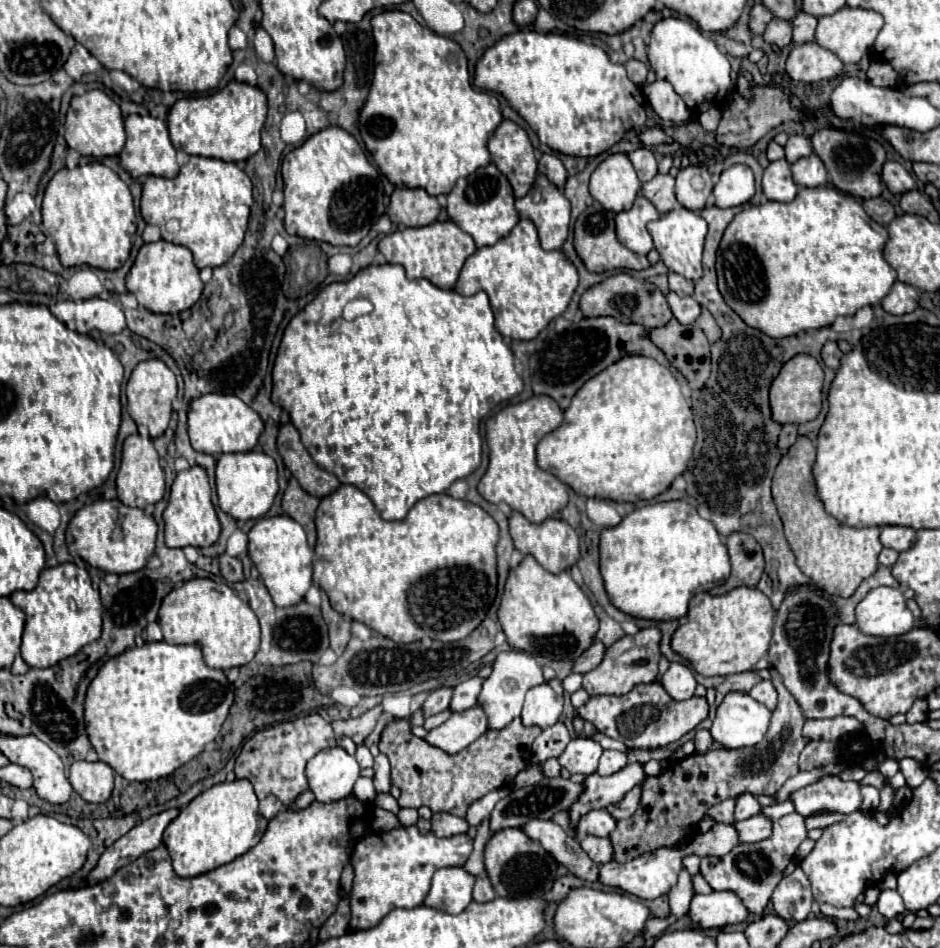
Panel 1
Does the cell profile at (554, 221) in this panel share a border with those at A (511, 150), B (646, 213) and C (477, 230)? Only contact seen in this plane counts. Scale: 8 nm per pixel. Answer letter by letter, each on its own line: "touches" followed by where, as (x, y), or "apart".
A: touches (529, 189)
B: apart
C: touches (516, 209)

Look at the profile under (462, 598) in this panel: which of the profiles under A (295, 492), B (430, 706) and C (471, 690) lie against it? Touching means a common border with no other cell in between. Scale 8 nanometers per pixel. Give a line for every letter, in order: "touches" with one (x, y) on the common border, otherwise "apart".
A: touches (315, 525)
B: apart
C: apart

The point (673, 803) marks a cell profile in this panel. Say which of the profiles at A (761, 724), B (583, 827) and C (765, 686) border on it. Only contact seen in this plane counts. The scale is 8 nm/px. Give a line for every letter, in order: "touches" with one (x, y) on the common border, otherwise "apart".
A: touches (749, 745)
B: touches (614, 829)
C: touches (776, 693)

